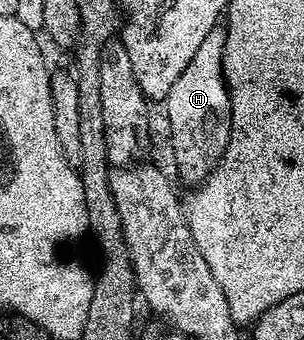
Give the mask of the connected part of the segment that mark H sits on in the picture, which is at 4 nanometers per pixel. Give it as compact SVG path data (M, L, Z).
M218 26L203 38L199 50L195 50L195 55L191 57L191 62L187 62L187 67L183 74L179 74L179 79L175 81L175 86L171 86L171 94L167 94L164 104L169 110L164 114L164 119L169 122L167 133L170 136L170 146L172 148L172 163L175 171L185 180L201 182L208 177L209 173L218 167L219 161L225 155L225 148L229 145L228 131L228 105L225 101L225 91L220 81L220 55L221 46L227 41L224 27Z

